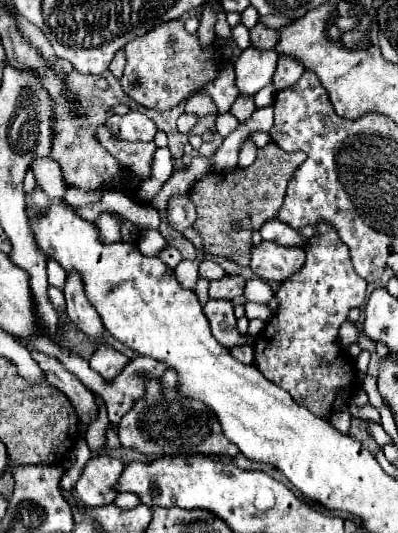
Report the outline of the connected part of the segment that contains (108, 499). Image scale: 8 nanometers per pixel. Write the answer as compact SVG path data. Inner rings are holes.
M91 457L85 465L75 491L87 507L109 505L117 497L117 483L123 471L123 463L111 457Z

